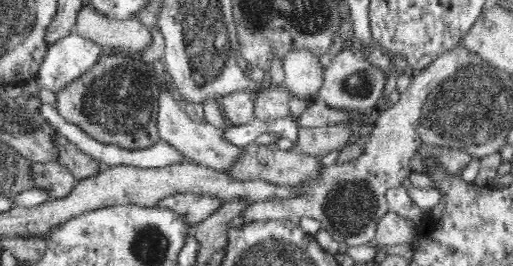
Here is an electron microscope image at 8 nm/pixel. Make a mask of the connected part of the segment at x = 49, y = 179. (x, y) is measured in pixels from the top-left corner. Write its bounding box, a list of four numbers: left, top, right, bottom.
[28,162,76,199]

